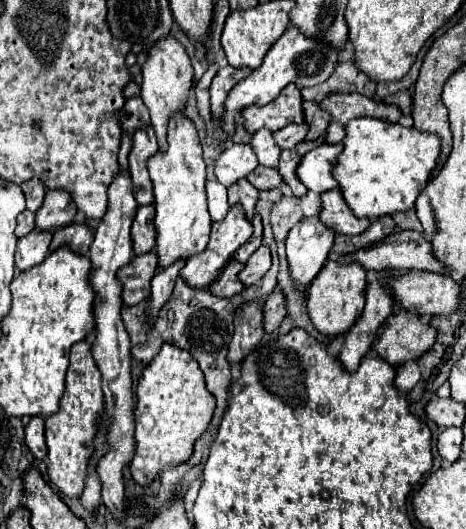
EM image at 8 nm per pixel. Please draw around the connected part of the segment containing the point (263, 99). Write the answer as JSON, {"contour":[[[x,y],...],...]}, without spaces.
{"contour":[[[290,27],[270,47],[262,65],[258,69],[254,69],[246,79],[242,79],[238,85],[234,85],[234,89],[228,93],[228,99],[226,99],[226,105],[224,105],[224,115],[222,115],[222,131],[228,135],[228,139],[232,139],[234,133],[236,133],[234,117],[244,107],[248,107],[248,105],[268,105],[270,101],[274,101],[280,95],[280,91],[288,83],[296,83],[298,89],[318,85],[332,75],[336,63],[338,63],[338,53],[334,49],[330,49],[328,45],[320,45],[314,39],[304,37],[302,33],[298,33],[296,27]]]}

